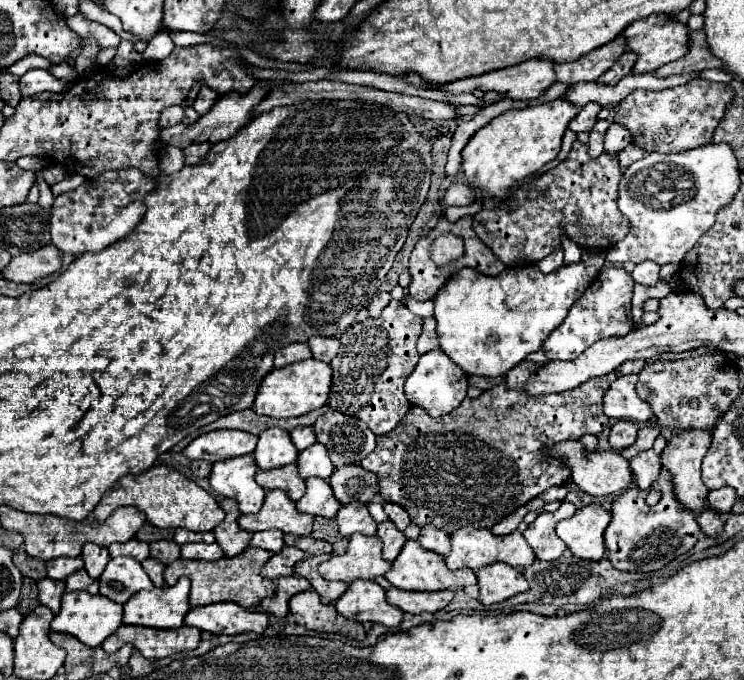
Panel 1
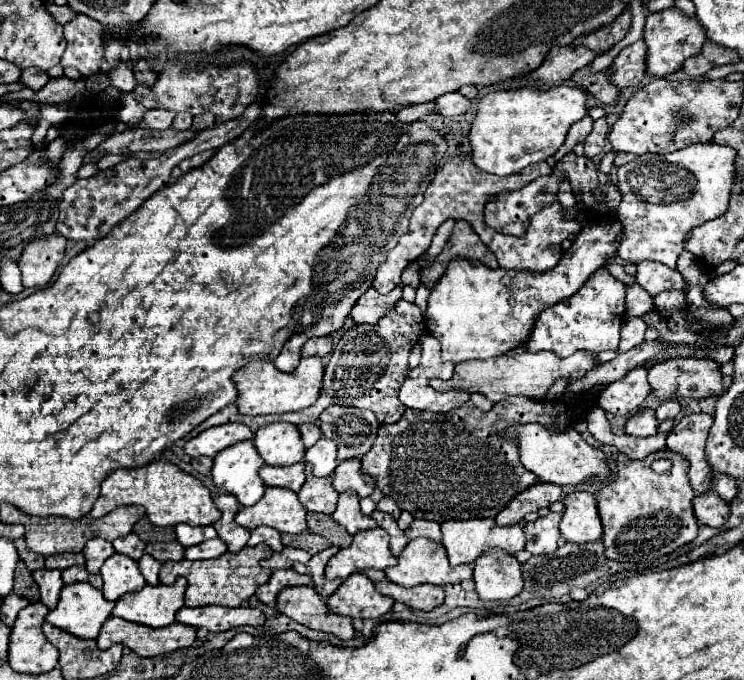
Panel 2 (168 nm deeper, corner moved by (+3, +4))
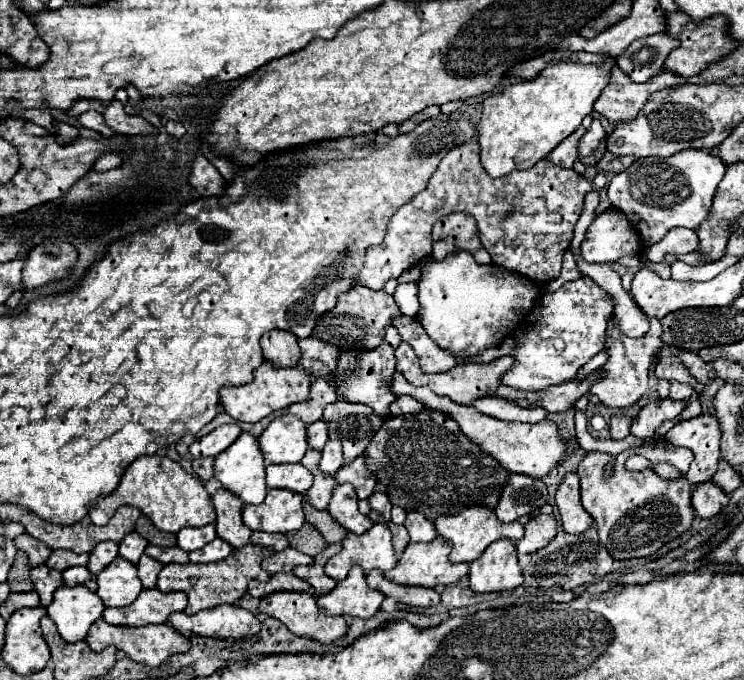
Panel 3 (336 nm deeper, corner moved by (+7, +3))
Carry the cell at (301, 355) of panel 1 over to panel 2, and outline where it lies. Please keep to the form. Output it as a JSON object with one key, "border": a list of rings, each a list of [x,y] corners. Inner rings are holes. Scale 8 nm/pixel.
{"border":[[[293,334],[291,340],[285,342],[283,350],[275,358],[275,366],[279,366],[279,370],[283,370],[283,372],[295,370],[297,364],[299,364],[299,360],[301,360],[301,346],[305,342],[307,342],[307,336],[305,334]]]}

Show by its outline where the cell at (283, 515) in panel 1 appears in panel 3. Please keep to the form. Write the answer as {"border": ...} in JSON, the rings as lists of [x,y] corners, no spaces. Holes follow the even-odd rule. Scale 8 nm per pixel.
{"border":[[[269,489],[261,505],[245,505],[243,521],[251,531],[289,533],[297,531],[303,523],[303,495],[289,489]]]}

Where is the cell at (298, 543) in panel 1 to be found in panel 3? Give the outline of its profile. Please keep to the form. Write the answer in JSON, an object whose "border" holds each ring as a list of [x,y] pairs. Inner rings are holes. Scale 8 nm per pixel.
{"border":[[[305,523],[295,533],[285,533],[285,537],[289,539],[291,547],[295,547],[295,549],[311,555],[311,557],[315,557],[319,551],[323,551],[327,547],[325,537],[319,531],[315,531],[315,527],[311,523]]]}

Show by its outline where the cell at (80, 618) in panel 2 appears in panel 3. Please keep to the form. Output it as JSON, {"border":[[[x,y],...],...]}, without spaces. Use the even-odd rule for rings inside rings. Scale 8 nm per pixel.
{"border":[[[61,585],[47,607],[47,615],[55,621],[59,635],[67,643],[77,643],[85,639],[91,623],[103,615],[103,609],[105,605],[97,593],[85,587]]]}

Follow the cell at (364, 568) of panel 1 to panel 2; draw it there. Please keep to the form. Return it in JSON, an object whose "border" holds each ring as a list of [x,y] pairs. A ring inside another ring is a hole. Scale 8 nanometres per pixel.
{"border":[[[371,528],[357,532],[349,548],[339,550],[325,568],[325,576],[329,580],[349,578],[353,572],[361,568],[377,568],[385,570],[395,566],[395,556],[389,552],[389,538],[383,528]]]}

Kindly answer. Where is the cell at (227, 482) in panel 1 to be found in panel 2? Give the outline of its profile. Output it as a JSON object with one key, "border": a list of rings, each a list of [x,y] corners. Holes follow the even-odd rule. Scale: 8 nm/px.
{"border":[[[239,442],[215,456],[211,478],[221,492],[233,494],[241,506],[253,506],[265,492],[259,478],[263,464],[253,442]]]}

